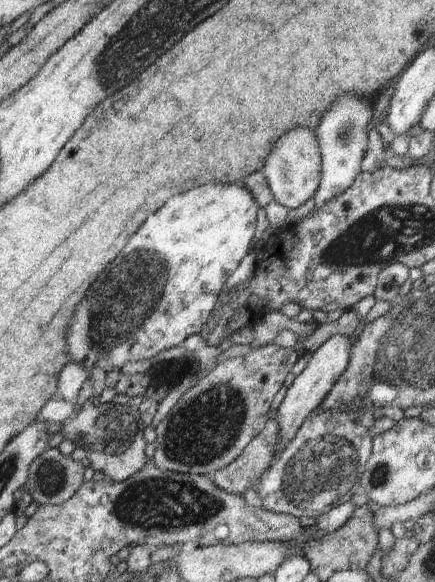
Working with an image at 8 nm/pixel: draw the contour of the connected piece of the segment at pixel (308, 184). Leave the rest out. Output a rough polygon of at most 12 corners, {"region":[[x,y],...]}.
{"region":[[313,130],[274,143],[262,172],[274,200],[304,205],[318,191]]}

